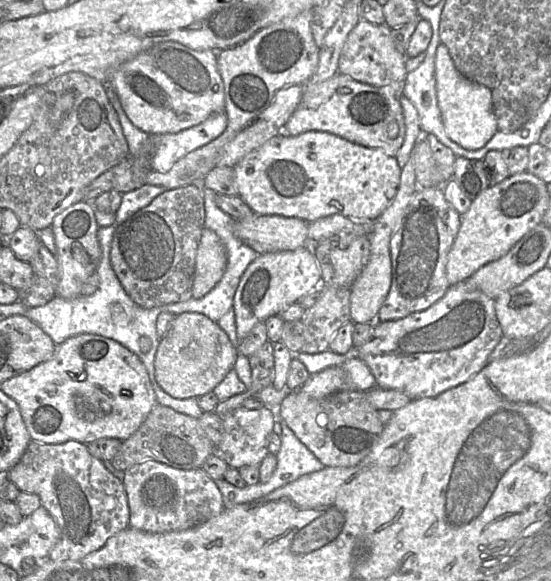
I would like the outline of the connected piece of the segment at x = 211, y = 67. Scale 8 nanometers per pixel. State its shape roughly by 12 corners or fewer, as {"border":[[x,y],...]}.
{"border":[[159,42],[106,86],[148,135],[225,111],[213,50]]}

